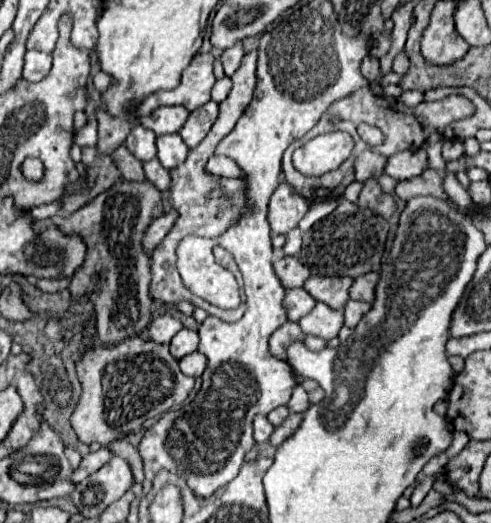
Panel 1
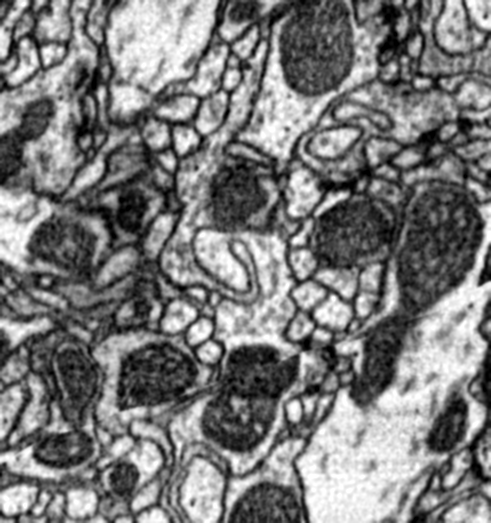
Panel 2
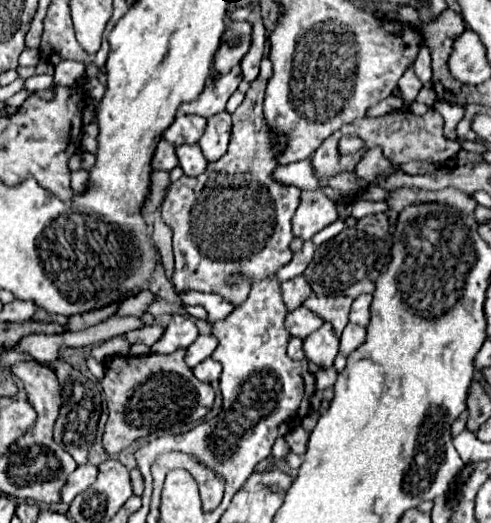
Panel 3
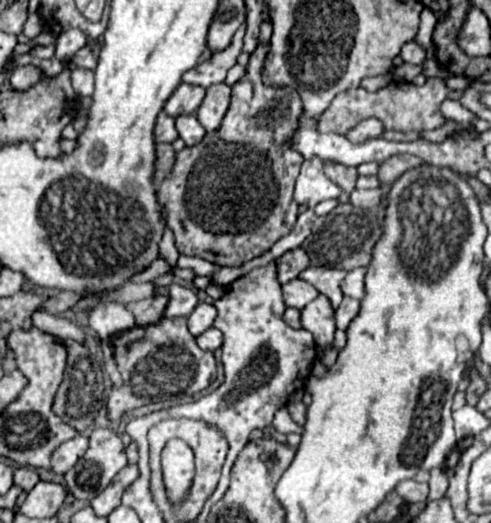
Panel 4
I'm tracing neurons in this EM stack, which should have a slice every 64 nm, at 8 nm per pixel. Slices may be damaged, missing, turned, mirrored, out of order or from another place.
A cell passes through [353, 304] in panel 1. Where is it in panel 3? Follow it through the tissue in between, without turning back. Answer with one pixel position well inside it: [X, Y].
[353, 338]

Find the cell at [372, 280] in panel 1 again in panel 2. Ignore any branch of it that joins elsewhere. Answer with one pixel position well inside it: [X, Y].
[371, 277]

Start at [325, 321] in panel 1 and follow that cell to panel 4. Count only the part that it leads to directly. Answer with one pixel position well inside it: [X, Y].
[318, 319]

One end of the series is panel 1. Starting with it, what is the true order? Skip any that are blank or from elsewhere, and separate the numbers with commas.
1, 2, 3, 4

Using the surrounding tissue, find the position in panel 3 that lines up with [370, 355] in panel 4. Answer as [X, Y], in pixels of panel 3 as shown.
[372, 383]

